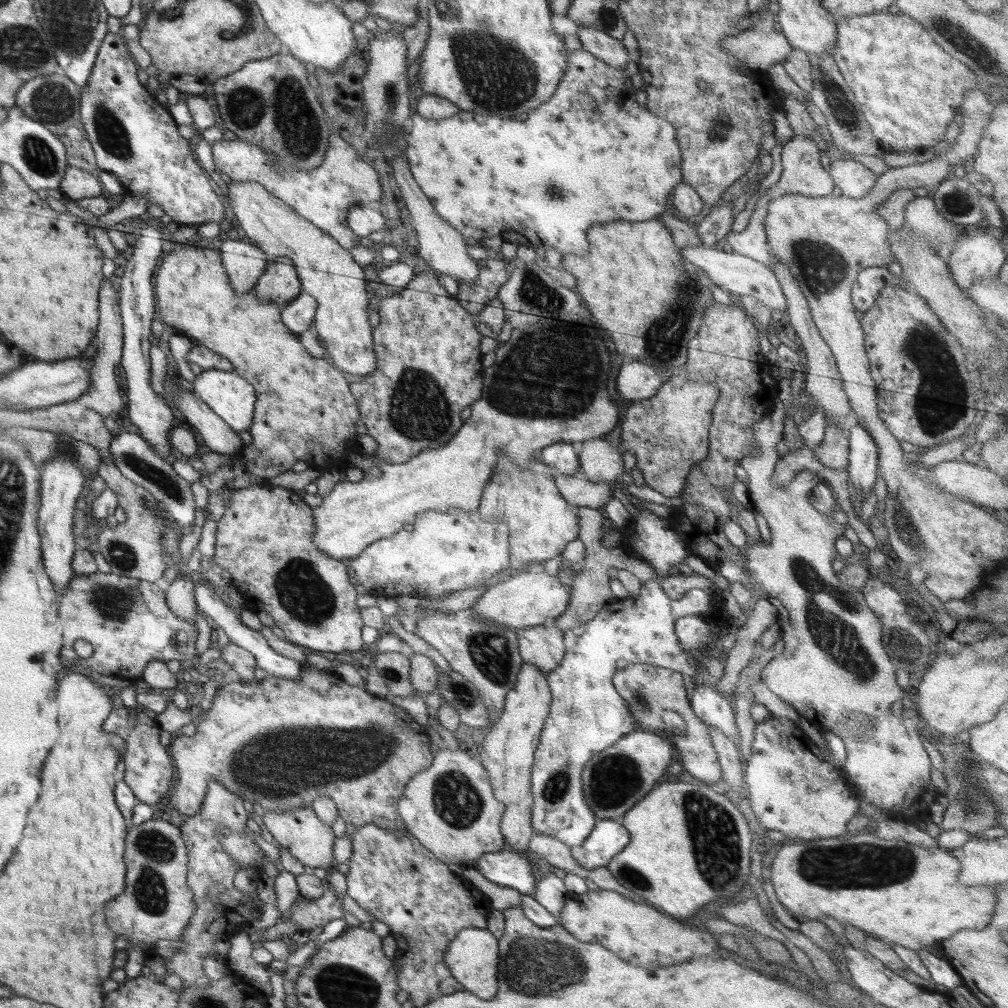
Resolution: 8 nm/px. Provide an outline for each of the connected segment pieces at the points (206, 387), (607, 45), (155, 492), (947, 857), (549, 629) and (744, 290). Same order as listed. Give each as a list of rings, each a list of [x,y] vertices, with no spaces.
[[[203,369],[190,387],[228,427],[238,434],[249,431],[252,425],[257,393],[248,380],[238,376],[233,370]]]
[[[579,26],[578,38],[583,49],[594,54],[602,62],[617,69],[624,69],[629,62],[628,52],[621,41],[614,40],[606,32],[591,26]]]
[[[130,432],[114,437],[109,446],[114,467],[134,484],[150,492],[157,502],[160,502],[161,506],[170,513],[178,527],[190,528],[194,525],[194,514],[196,514],[198,506],[194,502],[190,482],[186,482],[176,474],[174,467],[172,467],[172,460],[158,457],[152,453],[149,444],[142,437]]]
[[[865,831],[855,834],[844,834],[839,837],[806,840],[806,842],[798,842],[798,844],[788,844],[788,846],[780,848],[780,852],[778,852],[773,860],[774,863],[770,870],[772,870],[771,880],[774,891],[776,891],[776,896],[780,903],[795,917],[823,921],[826,917],[830,916],[830,918],[834,918],[834,920],[837,920],[843,926],[845,924],[852,924],[852,926],[856,926],[857,929],[863,931],[867,936],[888,940],[891,944],[895,943],[916,952],[919,949],[926,950],[926,947],[935,946],[942,939],[951,938],[958,930],[966,930],[966,928],[980,930],[980,928],[984,928],[990,922],[990,918],[992,918],[992,914],[996,910],[996,887],[990,887],[990,885],[962,885],[958,881],[962,870],[960,861],[954,858],[950,850],[940,847],[932,851],[910,844],[904,840],[884,840],[871,832]]]
[[[553,621],[526,626],[517,629],[515,633],[518,637],[519,655],[524,662],[533,664],[544,675],[558,668],[565,655],[565,636]]]
[[[705,245],[684,247],[681,250],[681,257],[705,272],[713,284],[721,289],[740,296],[754,296],[771,310],[786,311],[787,300],[776,275],[770,268],[756,259],[734,251],[732,253],[720,251],[716,246],[706,247]]]

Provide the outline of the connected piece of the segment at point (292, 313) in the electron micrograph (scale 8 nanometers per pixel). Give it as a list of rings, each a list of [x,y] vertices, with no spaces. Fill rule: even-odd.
[[[300,294],[291,300],[282,310],[282,322],[296,335],[308,331],[314,320],[317,300],[308,294]]]

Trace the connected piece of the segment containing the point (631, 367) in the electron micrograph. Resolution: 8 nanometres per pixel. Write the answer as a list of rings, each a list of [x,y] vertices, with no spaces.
[[[632,362],[620,368],[616,390],[620,399],[634,402],[652,398],[663,384],[661,372],[657,372],[657,369]]]

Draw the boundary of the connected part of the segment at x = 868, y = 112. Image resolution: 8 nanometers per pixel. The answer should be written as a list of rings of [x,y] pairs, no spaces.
[[[887,9],[862,16],[837,18],[833,60],[861,104],[865,120],[884,152],[911,152],[946,140],[944,134],[958,113],[964,91],[977,88],[978,79],[974,72],[944,52],[931,35],[917,20],[906,14],[891,14]]]

